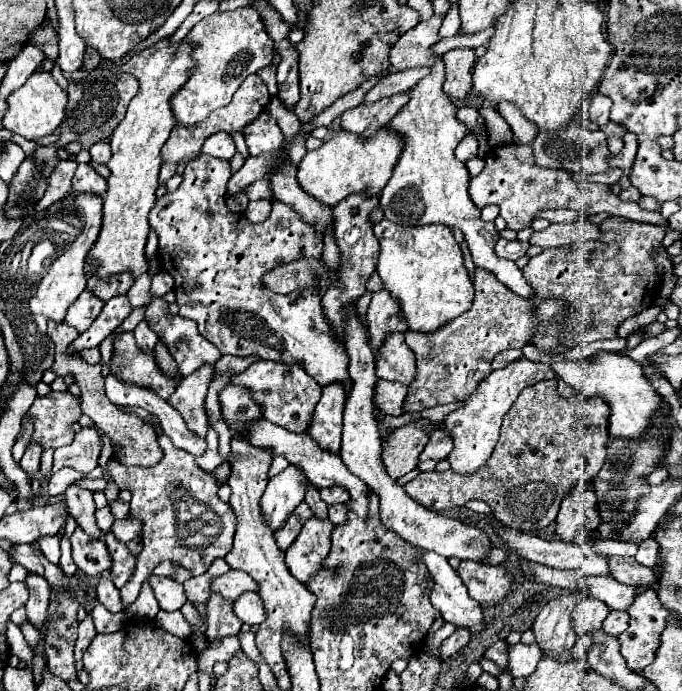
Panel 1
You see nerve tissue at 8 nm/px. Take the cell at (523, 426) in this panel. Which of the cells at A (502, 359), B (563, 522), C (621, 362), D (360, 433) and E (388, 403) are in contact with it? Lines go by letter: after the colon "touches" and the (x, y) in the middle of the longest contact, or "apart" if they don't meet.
A: apart
B: touches (567, 492)
C: touches (604, 403)
D: touches (419, 502)
E: apart

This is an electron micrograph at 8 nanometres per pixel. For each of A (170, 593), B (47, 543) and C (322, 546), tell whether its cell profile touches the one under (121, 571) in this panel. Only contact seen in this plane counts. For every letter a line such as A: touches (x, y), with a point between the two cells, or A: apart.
A: apart
B: apart
C: apart

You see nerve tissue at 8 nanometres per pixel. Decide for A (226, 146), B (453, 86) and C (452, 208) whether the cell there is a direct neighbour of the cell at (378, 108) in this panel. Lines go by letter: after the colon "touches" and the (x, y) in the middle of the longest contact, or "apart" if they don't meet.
A: apart
B: apart
C: touches (401, 107)

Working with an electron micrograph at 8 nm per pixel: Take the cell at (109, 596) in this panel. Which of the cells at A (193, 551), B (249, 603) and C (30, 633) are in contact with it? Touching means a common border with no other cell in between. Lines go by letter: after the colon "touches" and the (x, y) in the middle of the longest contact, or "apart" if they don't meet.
A: touches (121, 598)
B: apart
C: apart

